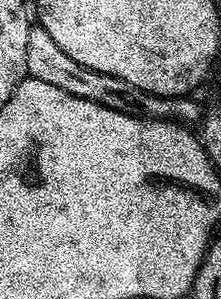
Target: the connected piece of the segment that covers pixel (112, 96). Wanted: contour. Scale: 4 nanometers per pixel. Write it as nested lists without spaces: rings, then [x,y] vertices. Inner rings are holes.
[[[33,26],[30,30],[30,38],[26,38],[26,66],[31,79],[46,82],[50,86],[58,86],[58,90],[66,90],[66,94],[74,94],[78,98],[98,102],[110,110],[128,112],[132,116],[143,116],[146,120],[170,120],[185,126],[195,125],[202,116],[199,102],[192,100],[196,98],[155,96],[122,82],[122,78],[114,78],[110,74],[98,74],[86,66],[78,66],[78,62],[74,62],[70,54],[65,54],[59,48],[58,42],[54,42],[54,38],[50,38],[50,34],[46,34],[46,30],[39,26]]]

